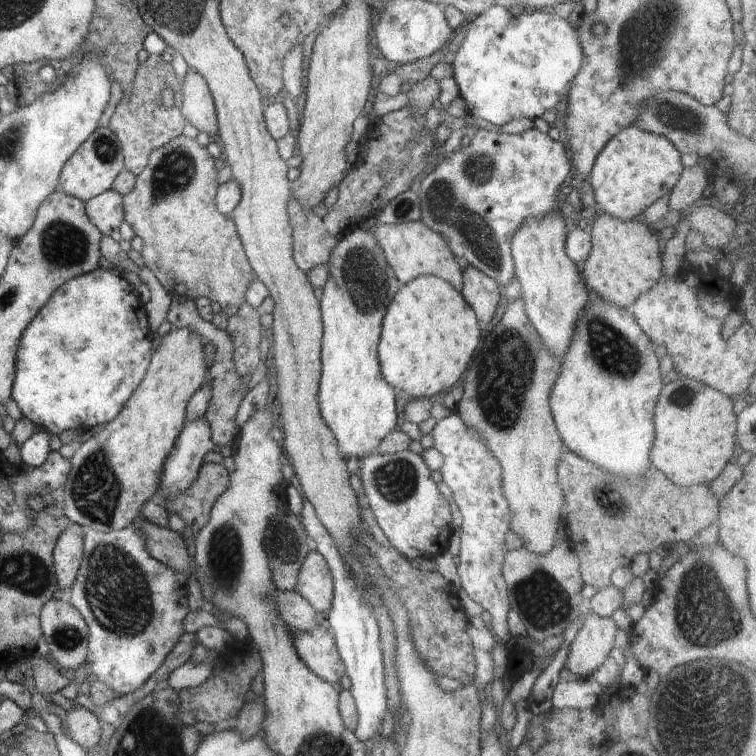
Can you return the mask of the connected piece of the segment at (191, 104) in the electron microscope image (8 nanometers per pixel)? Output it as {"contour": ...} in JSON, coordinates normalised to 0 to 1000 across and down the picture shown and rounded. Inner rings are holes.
{"contour":[[[249,89],[243,108],[239,110],[239,120],[243,124],[243,132],[237,142],[238,151],[262,175],[276,177],[280,185],[286,184],[287,151],[278,116],[275,116],[270,101]]]}

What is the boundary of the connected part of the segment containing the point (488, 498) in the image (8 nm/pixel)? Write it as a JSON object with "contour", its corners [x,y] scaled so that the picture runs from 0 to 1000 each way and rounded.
{"contour":[[[595,546],[578,557],[569,573],[574,593],[585,602],[585,635],[598,648],[598,656],[611,680],[608,731],[604,757],[619,790],[648,811],[648,836],[659,848],[671,851],[677,839],[672,833],[672,775],[664,759],[667,735],[672,730],[669,706],[675,701],[675,672],[664,651],[664,616],[646,595],[643,579],[624,563],[614,561],[606,546]]]}

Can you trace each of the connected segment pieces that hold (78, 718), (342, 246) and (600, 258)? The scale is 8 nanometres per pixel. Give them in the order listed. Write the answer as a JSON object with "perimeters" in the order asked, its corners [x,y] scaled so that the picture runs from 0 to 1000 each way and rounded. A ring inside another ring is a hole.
{"perimeters":[[[[95,931],[95,940],[89,942],[87,956],[90,974],[106,988],[120,996],[134,976],[134,963],[130,950],[123,944],[120,935],[111,935],[106,931]]],[[[468,302],[455,311],[437,336],[433,347],[434,368],[430,370],[423,413],[427,423],[427,446],[425,452],[423,511],[421,513],[421,537],[429,558],[439,569],[447,598],[458,606],[463,603],[480,608],[495,598],[508,577],[522,569],[526,548],[524,545],[524,520],[521,513],[508,503],[500,476],[500,454],[505,437],[505,425],[513,401],[529,380],[519,354],[500,325],[500,315],[495,315],[495,304],[481,306]]],[[[802,282],[787,286],[782,303],[783,328],[771,358],[782,389],[815,405],[833,407],[847,390],[857,386],[878,364],[866,308],[849,288],[824,292]]]]}

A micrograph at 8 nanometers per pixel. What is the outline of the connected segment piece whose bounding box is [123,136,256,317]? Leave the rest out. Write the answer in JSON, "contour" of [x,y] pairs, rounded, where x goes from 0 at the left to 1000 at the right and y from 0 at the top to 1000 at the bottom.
{"contour":[[[235,180],[201,200],[193,222],[180,234],[175,254],[163,259],[164,288],[188,317],[185,336],[192,351],[214,374],[220,386],[257,397],[265,393],[286,397],[292,413],[306,419],[325,399],[323,389],[339,370],[339,362],[328,347],[310,288],[286,275],[286,254],[294,246],[288,243],[291,224],[284,222],[286,212],[278,208],[272,193],[259,190],[257,185],[259,183]]]}

